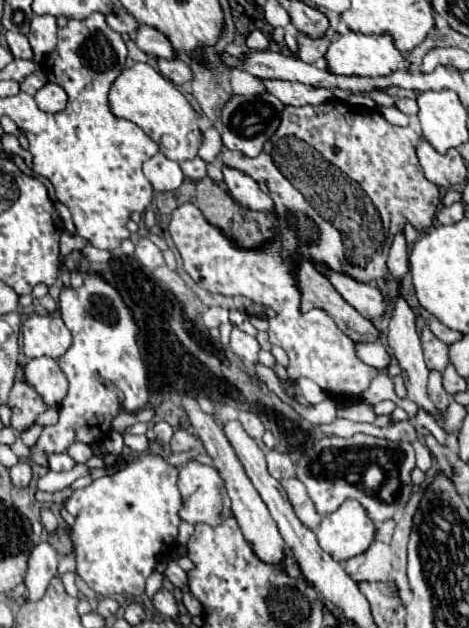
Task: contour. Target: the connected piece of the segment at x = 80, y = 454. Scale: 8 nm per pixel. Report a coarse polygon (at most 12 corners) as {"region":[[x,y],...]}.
{"region":[[74,443],[68,449],[76,463],[86,463],[92,457],[88,445]]}

